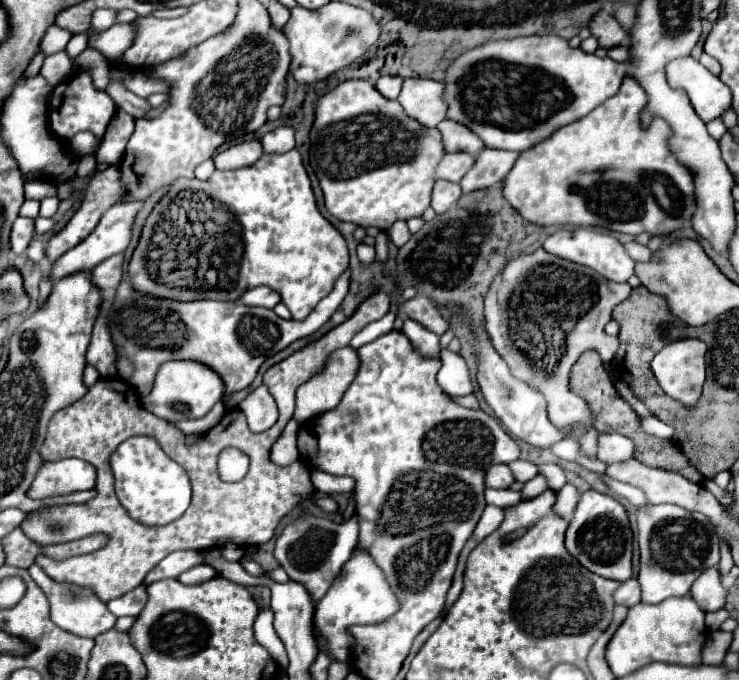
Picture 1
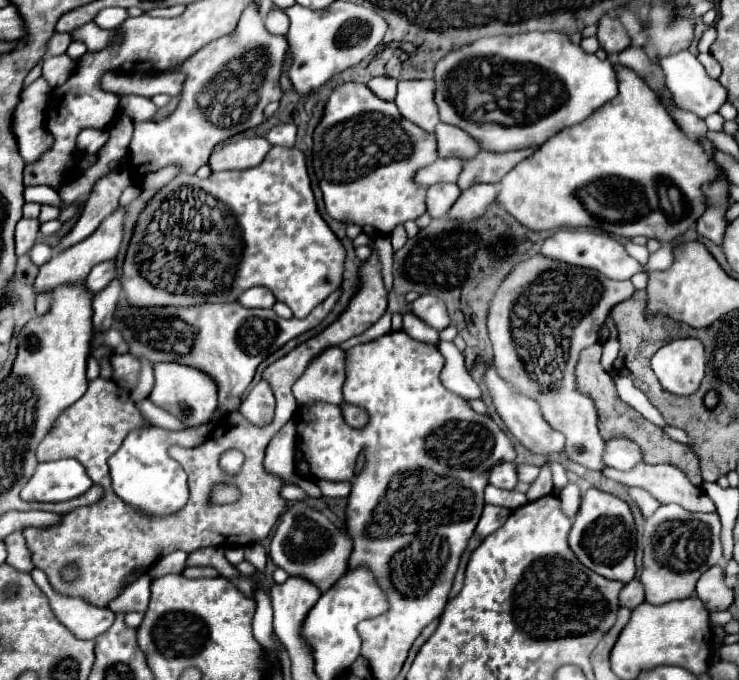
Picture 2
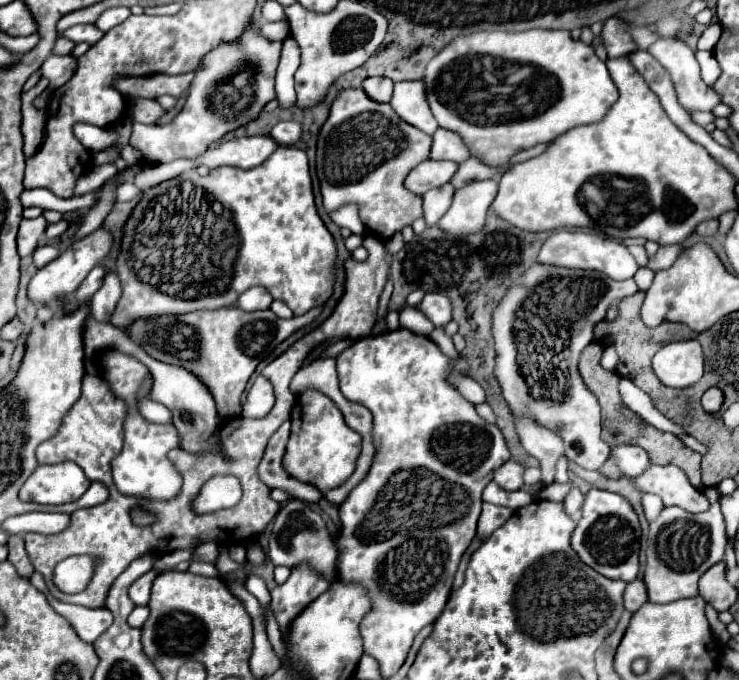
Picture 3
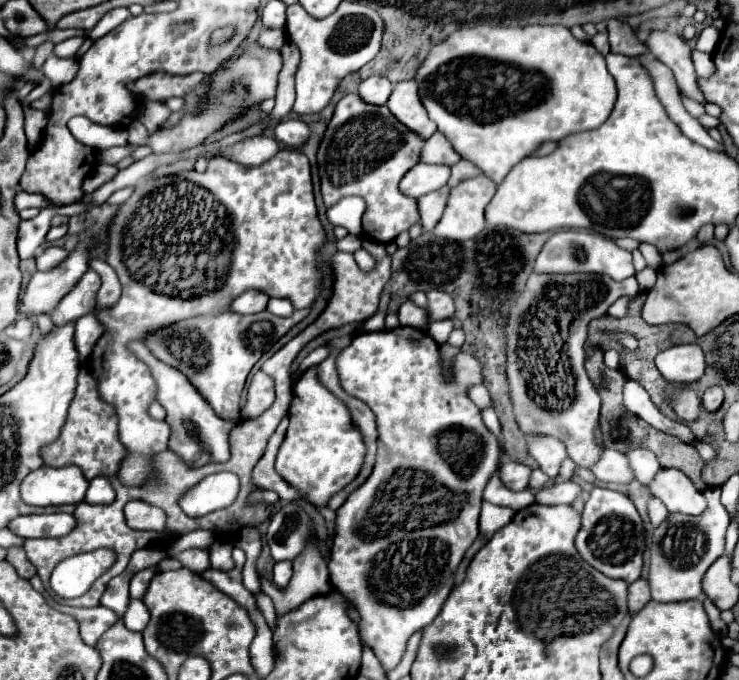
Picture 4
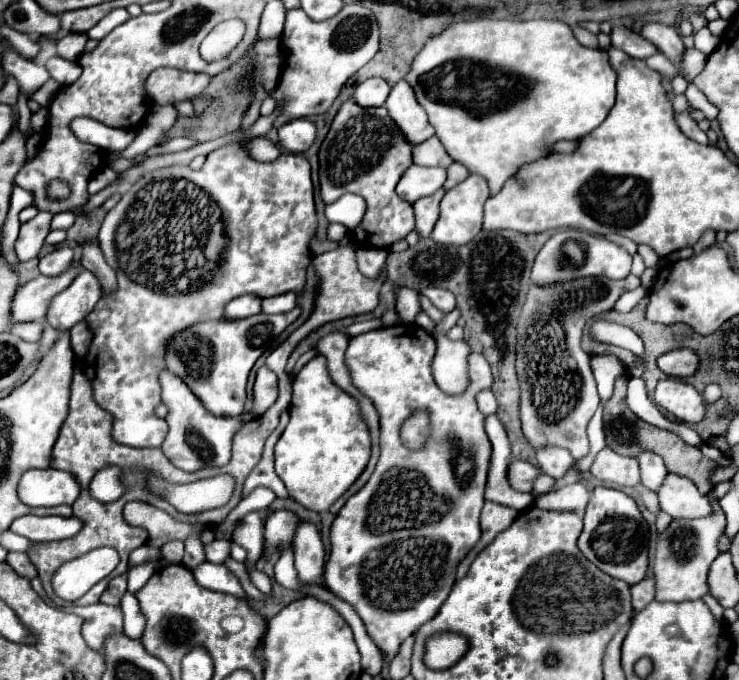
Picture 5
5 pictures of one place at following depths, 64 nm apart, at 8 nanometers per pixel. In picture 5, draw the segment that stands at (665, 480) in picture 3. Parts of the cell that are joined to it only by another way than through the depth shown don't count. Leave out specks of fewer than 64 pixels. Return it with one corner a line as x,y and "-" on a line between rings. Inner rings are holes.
668,474
664,486
658,492
660,508
666,510
673,519
704,518
712,514
708,496
701,495
691,480
676,474

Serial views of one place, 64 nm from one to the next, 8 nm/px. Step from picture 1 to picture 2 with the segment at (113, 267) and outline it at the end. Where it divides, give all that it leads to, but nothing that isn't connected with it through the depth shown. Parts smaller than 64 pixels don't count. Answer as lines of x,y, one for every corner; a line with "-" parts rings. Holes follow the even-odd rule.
108,260
108,262
102,262
92,268
84,286
88,292
100,292
112,278
116,278
116,266
112,260

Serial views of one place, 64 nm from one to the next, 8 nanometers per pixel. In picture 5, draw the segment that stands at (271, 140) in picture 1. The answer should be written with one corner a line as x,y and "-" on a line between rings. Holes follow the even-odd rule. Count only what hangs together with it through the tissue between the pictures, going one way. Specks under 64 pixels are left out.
298,118
298,120
290,120
288,124
284,124
278,130
278,138
280,144
292,152
292,154
302,154
306,152
314,140
316,140
316,126
314,122
306,120
306,118

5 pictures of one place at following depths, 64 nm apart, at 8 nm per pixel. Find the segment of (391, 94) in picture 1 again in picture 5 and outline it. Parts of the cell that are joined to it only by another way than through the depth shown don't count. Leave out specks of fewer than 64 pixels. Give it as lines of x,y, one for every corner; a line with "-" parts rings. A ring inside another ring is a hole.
368,78
362,84
358,84
354,92
354,102
358,106
370,108
370,106
382,106
390,94
390,86
382,78

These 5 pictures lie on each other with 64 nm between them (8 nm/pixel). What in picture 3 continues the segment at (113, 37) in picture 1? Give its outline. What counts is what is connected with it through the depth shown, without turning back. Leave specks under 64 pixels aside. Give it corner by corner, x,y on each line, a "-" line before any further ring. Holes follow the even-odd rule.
80,24
80,26
72,26
66,32
62,32
60,36
70,38
74,42
88,42
88,44
96,44
104,34
94,26
94,24

